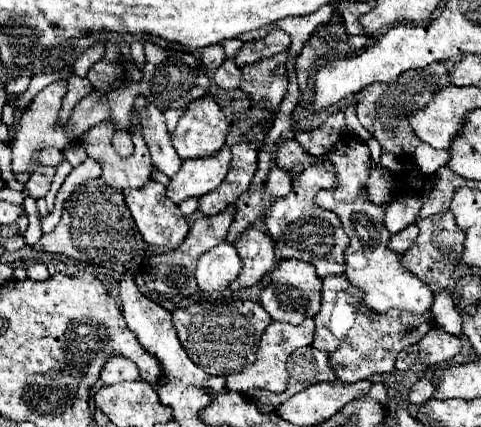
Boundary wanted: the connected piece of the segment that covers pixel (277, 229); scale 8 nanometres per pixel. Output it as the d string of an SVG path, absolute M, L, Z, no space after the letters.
M330 160L312 164L294 180L290 194L276 198L264 214L268 234L272 236L282 258L298 258L298 260L314 264L320 278L330 276L330 274L344 274L346 270L344 250L348 248L348 236L342 228L342 222L334 212L328 212L314 204L314 196L318 190L336 188L338 182L334 174L336 170Z

